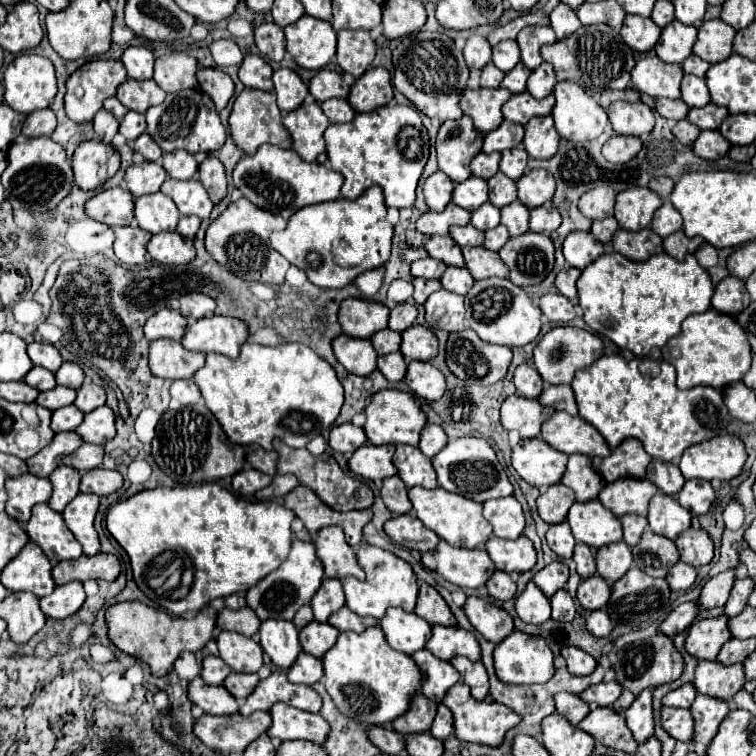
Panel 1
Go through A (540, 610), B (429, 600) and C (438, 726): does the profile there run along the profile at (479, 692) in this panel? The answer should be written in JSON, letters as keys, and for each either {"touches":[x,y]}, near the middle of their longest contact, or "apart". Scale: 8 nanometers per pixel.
{"A":"apart","B":"apart","C":"apart"}

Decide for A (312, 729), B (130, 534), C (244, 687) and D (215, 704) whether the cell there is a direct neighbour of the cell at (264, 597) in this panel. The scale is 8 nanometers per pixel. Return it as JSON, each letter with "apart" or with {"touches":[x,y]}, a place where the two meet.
{"A":"apart","B":{"touches":[275,568]},"C":"apart","D":"apart"}

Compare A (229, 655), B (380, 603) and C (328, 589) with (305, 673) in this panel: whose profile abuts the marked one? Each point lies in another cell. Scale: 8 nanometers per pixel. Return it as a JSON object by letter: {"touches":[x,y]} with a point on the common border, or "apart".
{"A":"apart","B":"apart","C":"apart"}

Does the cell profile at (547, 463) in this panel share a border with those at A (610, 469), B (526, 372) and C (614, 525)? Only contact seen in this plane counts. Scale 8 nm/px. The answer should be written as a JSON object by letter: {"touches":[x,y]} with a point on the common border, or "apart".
{"A":"apart","B":"apart","C":"apart"}

